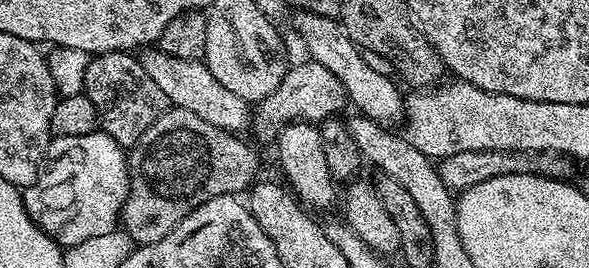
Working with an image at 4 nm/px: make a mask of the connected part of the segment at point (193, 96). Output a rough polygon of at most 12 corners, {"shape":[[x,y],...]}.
{"shape":[[143,54],[169,104],[210,125],[244,133],[249,102],[205,62]]}

